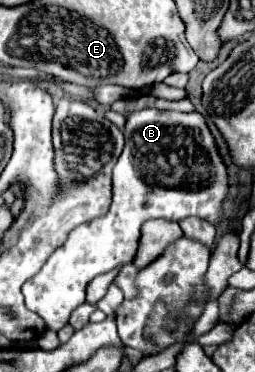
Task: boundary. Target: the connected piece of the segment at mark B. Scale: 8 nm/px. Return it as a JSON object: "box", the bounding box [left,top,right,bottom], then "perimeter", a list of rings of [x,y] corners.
{"box":[22,109,228,331],"perimeter":[[[142,109],[134,111],[126,117],[124,125],[124,151],[114,167],[114,199],[110,205],[110,211],[104,217],[96,217],[94,221],[86,221],[70,231],[64,245],[60,245],[44,263],[40,273],[36,273],[32,279],[28,279],[22,285],[24,303],[30,311],[38,313],[46,329],[58,331],[62,329],[72,311],[84,303],[86,297],[86,285],[96,276],[104,274],[118,265],[132,263],[138,239],[140,239],[140,227],[148,219],[164,217],[172,221],[180,221],[188,215],[198,215],[202,219],[208,219],[210,223],[218,223],[224,219],[222,201],[228,193],[228,175],[226,165],[220,159],[214,139],[206,127],[206,119],[192,111],[192,113],[178,113],[178,111],[160,111],[160,109]]]}

